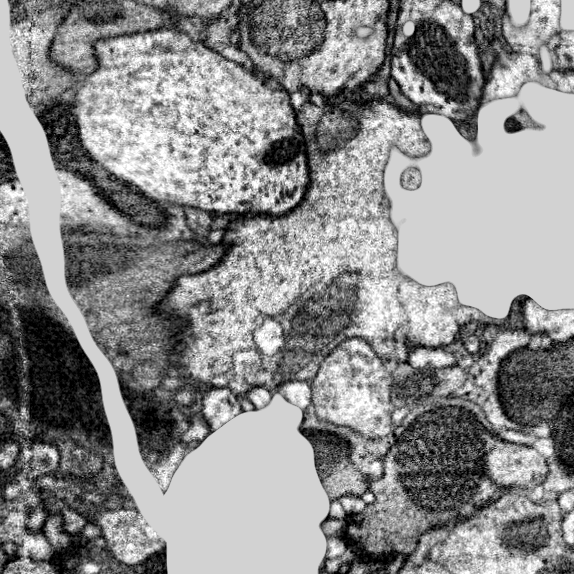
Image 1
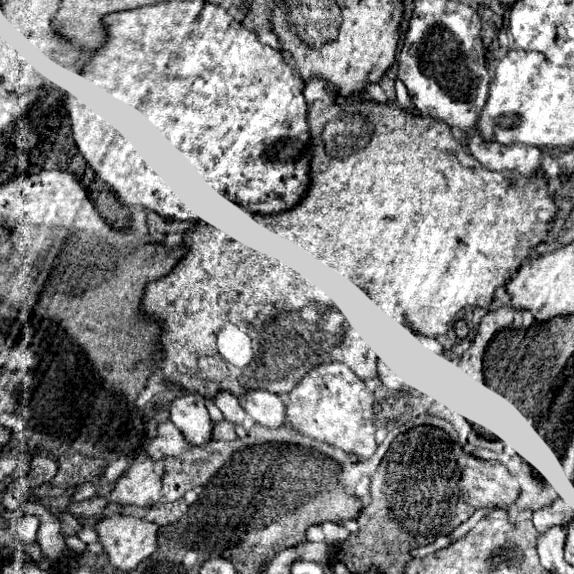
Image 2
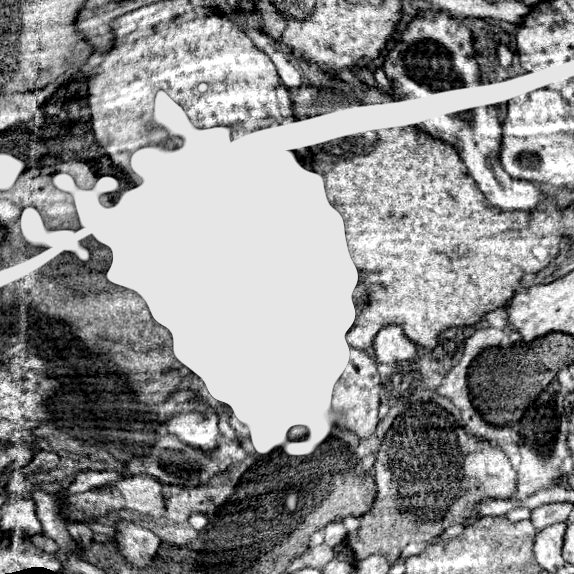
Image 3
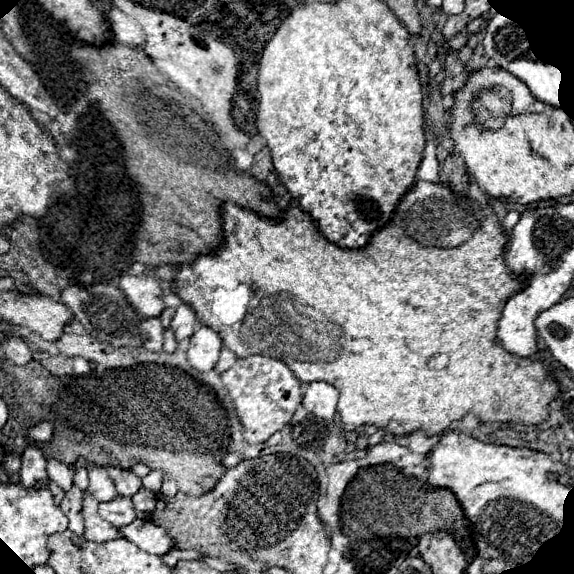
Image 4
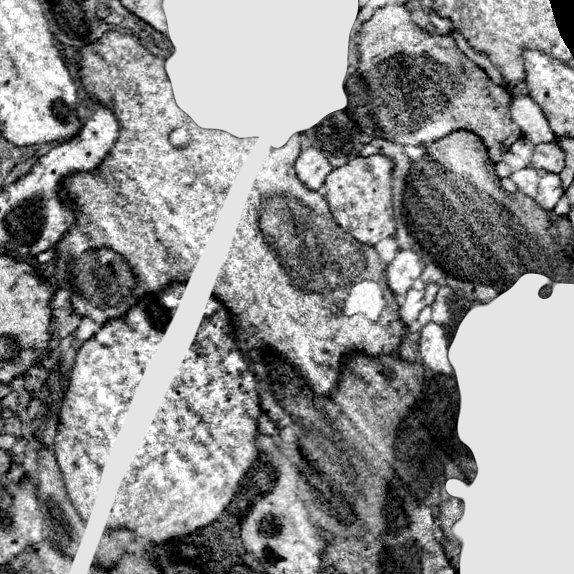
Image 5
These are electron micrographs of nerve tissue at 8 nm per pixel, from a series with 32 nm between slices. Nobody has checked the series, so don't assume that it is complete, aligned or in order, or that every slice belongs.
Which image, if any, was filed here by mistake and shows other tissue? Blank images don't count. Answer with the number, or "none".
none

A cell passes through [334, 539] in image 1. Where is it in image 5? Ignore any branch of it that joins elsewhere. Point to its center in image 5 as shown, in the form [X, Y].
[550, 187]

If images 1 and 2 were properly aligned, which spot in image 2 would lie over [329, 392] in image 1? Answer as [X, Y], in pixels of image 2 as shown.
[307, 410]

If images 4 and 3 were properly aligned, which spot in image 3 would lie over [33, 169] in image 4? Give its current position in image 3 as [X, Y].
[25, 395]

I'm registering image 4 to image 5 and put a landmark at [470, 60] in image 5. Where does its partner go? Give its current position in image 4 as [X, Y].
[232, 562]

